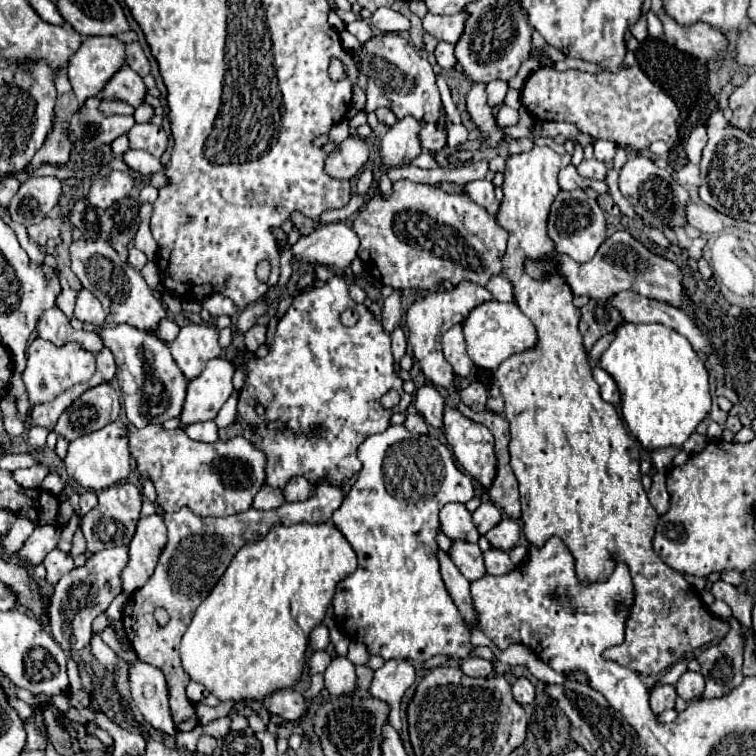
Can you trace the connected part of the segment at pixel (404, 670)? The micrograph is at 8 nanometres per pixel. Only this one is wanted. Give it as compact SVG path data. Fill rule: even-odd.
M389 660L375 670L369 694L391 704L389 722L399 735L402 733L400 717L401 696L415 682L415 666L409 660Z

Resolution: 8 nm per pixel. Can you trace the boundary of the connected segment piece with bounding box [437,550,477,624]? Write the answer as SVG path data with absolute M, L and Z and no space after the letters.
M437 550L437 560L441 566L441 576L447 586L449 596L453 598L455 606L459 608L463 620L467 624L471 624L473 618L477 618L477 616L473 614L473 600L469 598L469 580L457 570L457 566L453 566L449 554L445 554L443 550Z

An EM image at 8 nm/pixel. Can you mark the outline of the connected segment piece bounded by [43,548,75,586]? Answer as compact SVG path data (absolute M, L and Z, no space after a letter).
M57 548L51 550L51 552L45 556L43 564L45 564L45 568L47 568L47 582L49 582L51 586L55 586L55 584L61 580L61 576L65 576L67 572L71 572L71 570L75 568L73 558L71 558L69 554L57 550Z

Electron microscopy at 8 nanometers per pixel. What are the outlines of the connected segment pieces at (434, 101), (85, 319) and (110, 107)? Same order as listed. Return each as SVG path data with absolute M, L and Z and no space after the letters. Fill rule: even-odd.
M379 34L367 40L361 50L361 70L367 76L367 108L365 112L375 112L385 106L393 110L397 118L413 116L423 122L441 122L441 96L435 82L435 72L431 64L419 56L415 46L401 38L399 34Z
M81 288L77 292L77 302L75 302L75 318L87 326L101 326L101 322L105 320L105 312L101 308L101 302L97 302L97 298Z
M101 98L99 110L105 116L113 116L113 114L133 114L135 112L135 108L131 104L123 102L123 100L107 100L107 98Z

